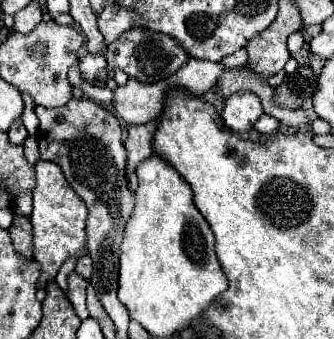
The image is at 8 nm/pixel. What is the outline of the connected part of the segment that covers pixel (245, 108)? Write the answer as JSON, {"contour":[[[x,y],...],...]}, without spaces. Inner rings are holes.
{"contour":[[[238,91],[226,99],[222,119],[230,131],[248,133],[262,113],[264,111],[262,111],[258,95],[250,91]]]}

